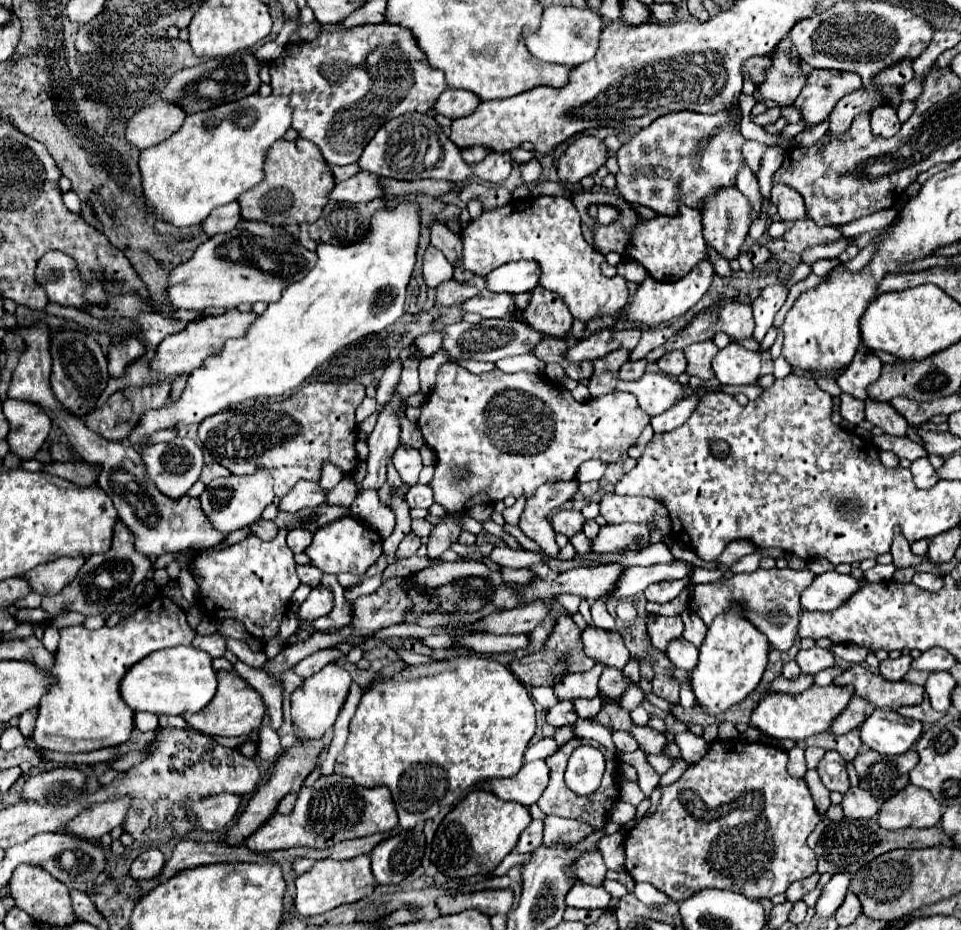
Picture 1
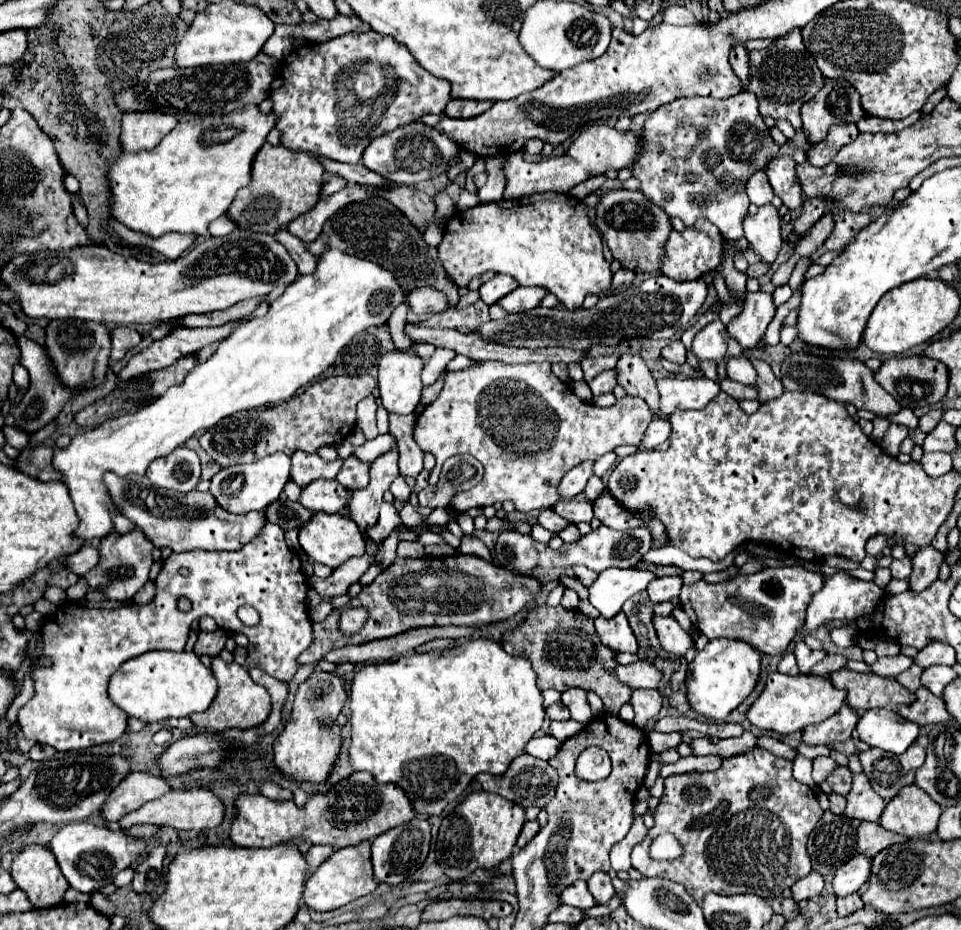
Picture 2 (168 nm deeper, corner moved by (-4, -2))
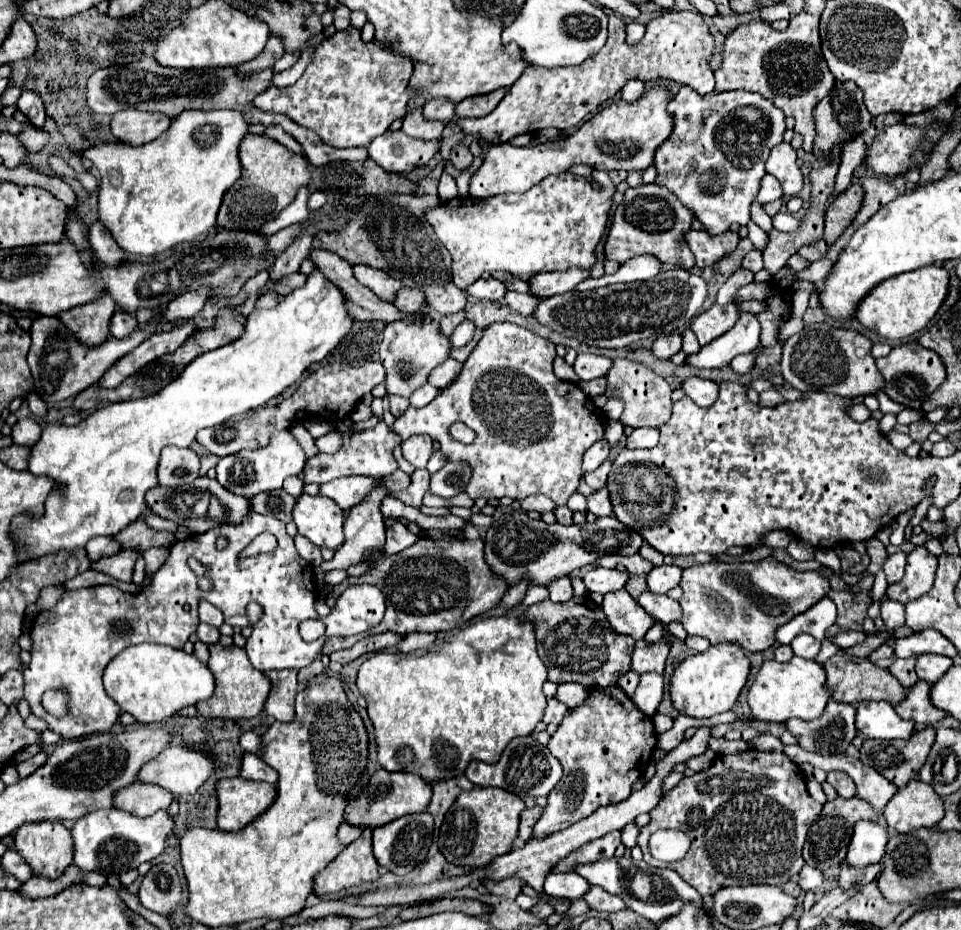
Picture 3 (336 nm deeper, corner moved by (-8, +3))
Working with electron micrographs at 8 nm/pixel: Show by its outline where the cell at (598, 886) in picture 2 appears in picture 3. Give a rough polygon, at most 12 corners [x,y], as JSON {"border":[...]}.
{"border":[[590,886],[586,904],[604,914],[624,910],[624,900]]}

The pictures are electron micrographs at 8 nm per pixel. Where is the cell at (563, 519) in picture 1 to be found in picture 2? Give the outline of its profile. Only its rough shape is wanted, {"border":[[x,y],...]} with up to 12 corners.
{"border":[[544,509],[538,517],[544,529],[560,533],[570,525],[552,509]]}

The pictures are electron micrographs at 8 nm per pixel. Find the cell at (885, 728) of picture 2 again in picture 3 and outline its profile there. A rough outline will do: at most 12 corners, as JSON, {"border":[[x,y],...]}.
{"border":[[864,700],[856,728],[866,738],[908,740],[914,722],[888,702]]}

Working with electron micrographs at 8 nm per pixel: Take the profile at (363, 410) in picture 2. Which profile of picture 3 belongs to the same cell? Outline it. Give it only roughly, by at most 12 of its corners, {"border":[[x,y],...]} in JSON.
{"border":[[380,420],[352,430],[338,422],[342,446],[306,460],[304,482],[384,476],[398,468],[402,438]]}

